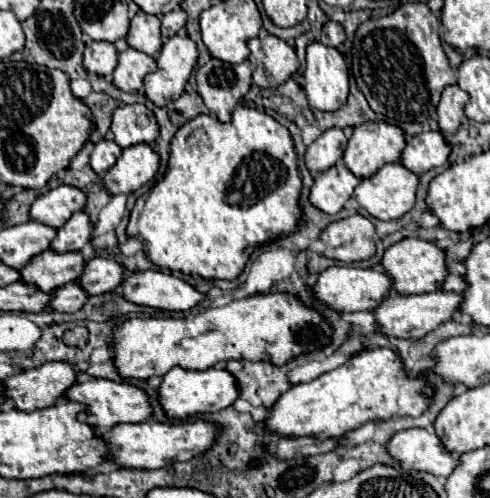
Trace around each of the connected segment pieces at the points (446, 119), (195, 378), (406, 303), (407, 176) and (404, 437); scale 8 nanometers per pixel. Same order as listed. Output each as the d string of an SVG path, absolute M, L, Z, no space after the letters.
M448 85L442 91L440 103L436 107L438 113L438 123L444 133L454 133L458 125L464 121L464 103L468 101L468 93L462 91L458 85Z
M174 367L164 375L164 381L158 387L158 391L160 391L160 403L166 409L168 417L186 419L196 413L212 413L232 405L240 395L240 385L236 377L222 367L210 367L204 371L188 371L182 367Z
M432 291L432 293L420 293L420 295L400 295L394 293L392 297L384 299L380 307L376 307L376 321L380 325L380 331L384 335L404 337L404 339L420 339L440 327L442 323L450 321L454 311L460 309L464 297L460 293L448 293L448 291Z
M388 163L376 175L364 179L356 187L354 197L372 217L390 221L414 207L418 183L418 175L402 163Z
M406 429L388 441L388 451L404 469L428 471L432 475L448 477L460 463L432 429Z

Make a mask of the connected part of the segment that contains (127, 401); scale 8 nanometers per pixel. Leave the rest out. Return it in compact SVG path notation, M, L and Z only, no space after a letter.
M81 372L78 375L76 385L72 385L66 391L66 397L70 401L78 401L88 405L88 411L84 413L86 423L96 427L96 429L110 429L112 425L120 425L120 423L142 423L144 419L152 417L152 403L150 397L144 389L126 383L126 381L108 381L108 379L96 378Z

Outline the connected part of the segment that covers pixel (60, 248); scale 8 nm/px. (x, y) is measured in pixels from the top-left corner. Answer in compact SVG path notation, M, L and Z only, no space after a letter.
M78 211L64 227L58 229L56 239L52 241L52 249L58 253L80 251L86 243L92 241L92 231L94 223L90 221L90 215L86 211Z

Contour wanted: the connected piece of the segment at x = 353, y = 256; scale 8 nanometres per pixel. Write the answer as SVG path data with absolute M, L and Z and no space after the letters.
M356 213L330 223L320 239L328 245L324 251L326 257L348 263L370 259L376 253L378 233L370 217Z

